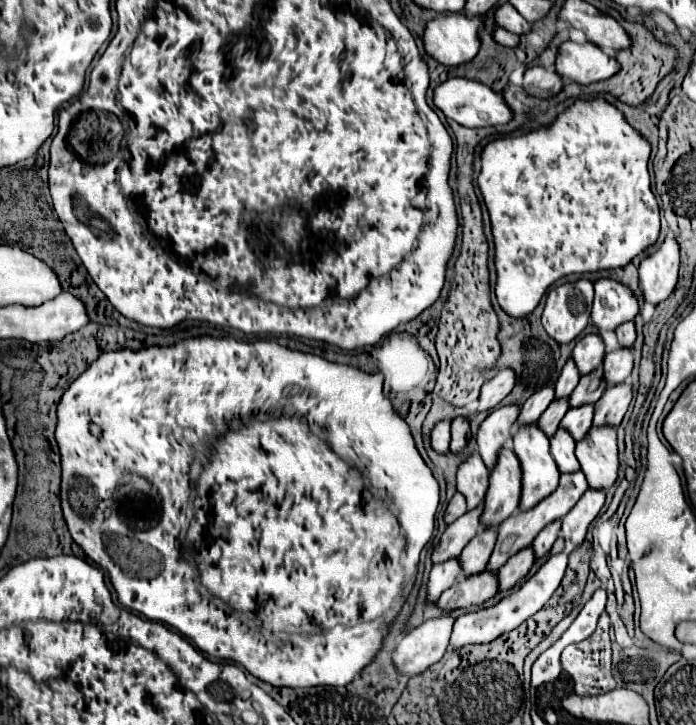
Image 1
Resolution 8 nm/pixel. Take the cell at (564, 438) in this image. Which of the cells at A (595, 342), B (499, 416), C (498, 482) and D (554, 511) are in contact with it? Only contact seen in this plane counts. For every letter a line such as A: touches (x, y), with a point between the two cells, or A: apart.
A: apart
B: apart
C: apart
D: touches (570, 472)

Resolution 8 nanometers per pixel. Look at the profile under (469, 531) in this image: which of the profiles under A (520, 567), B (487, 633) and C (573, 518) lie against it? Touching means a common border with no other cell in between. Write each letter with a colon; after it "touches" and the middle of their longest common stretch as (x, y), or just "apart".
A: apart
B: apart
C: apart

